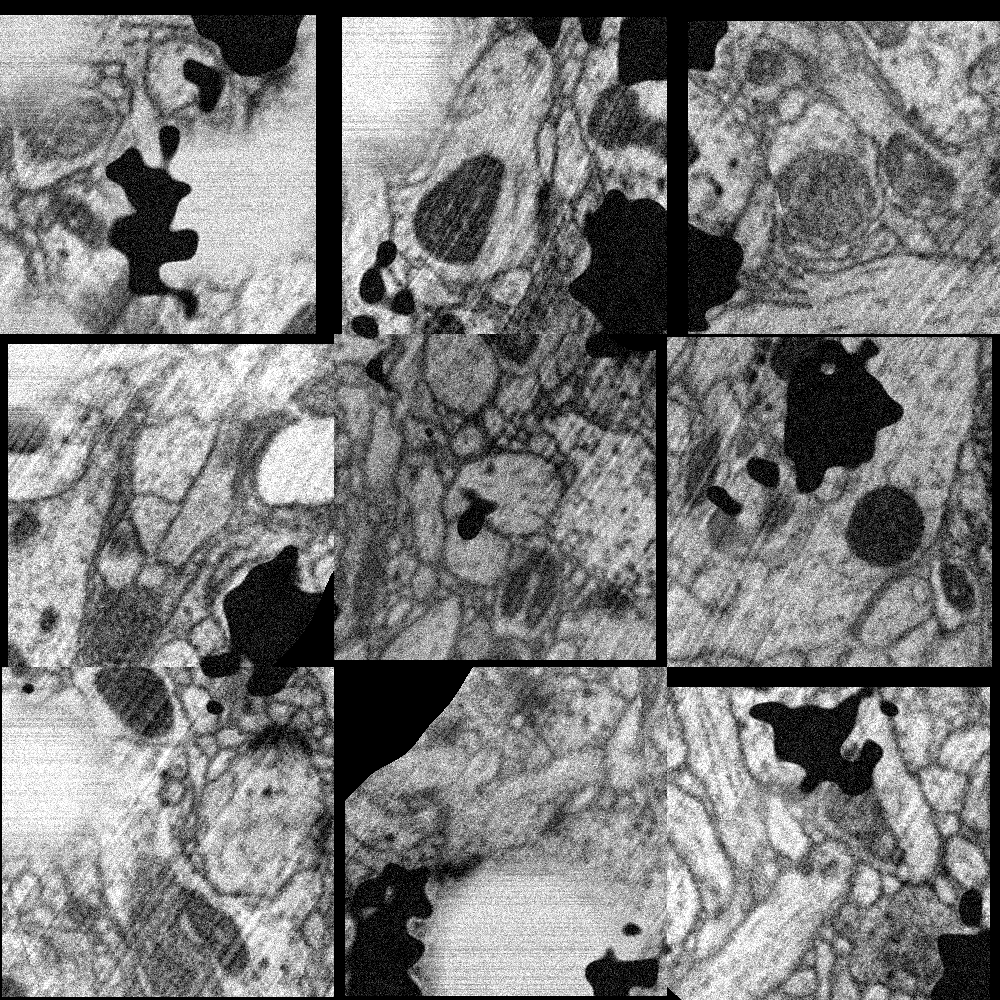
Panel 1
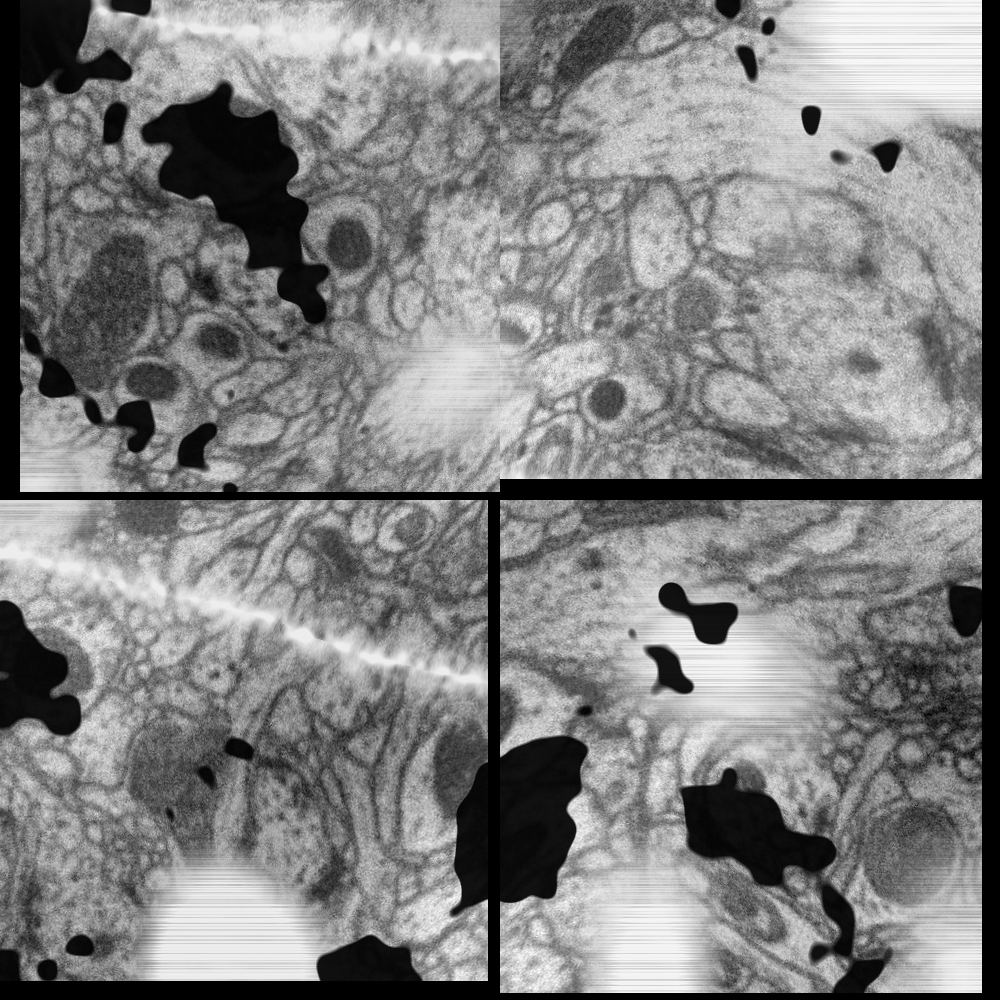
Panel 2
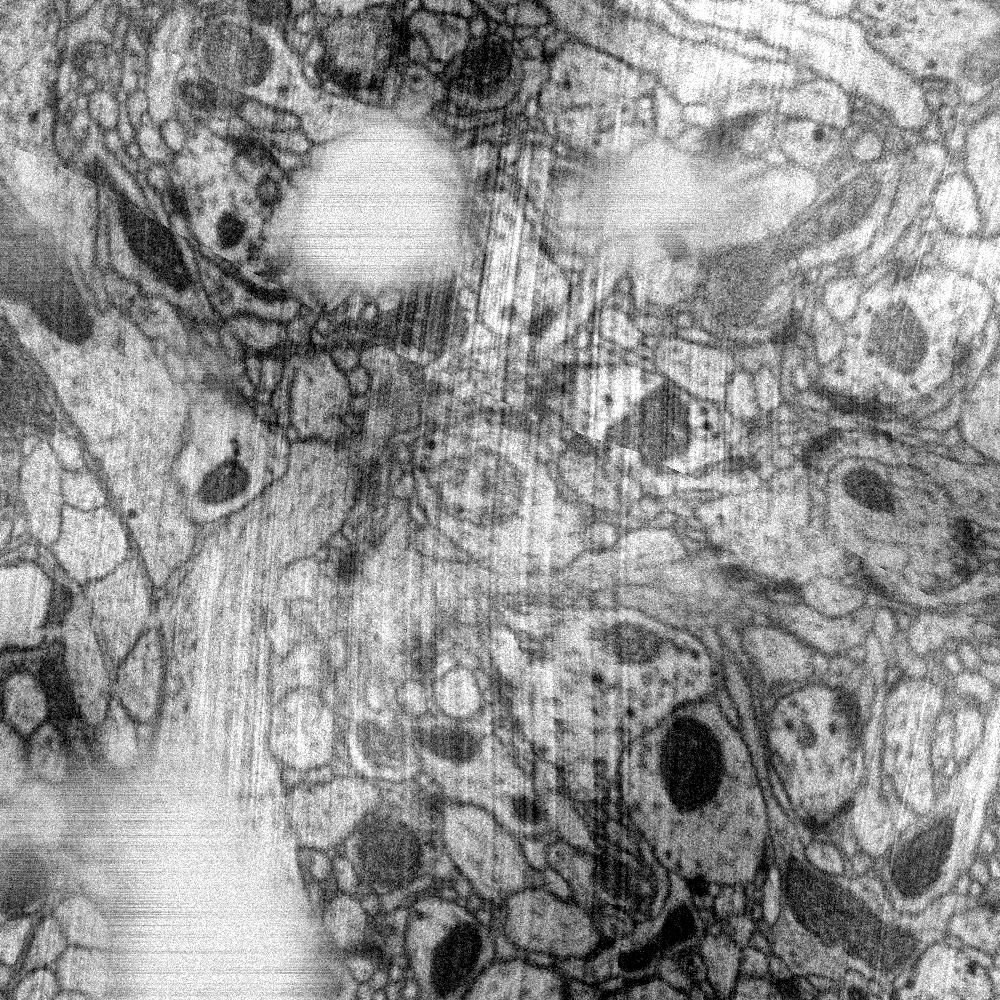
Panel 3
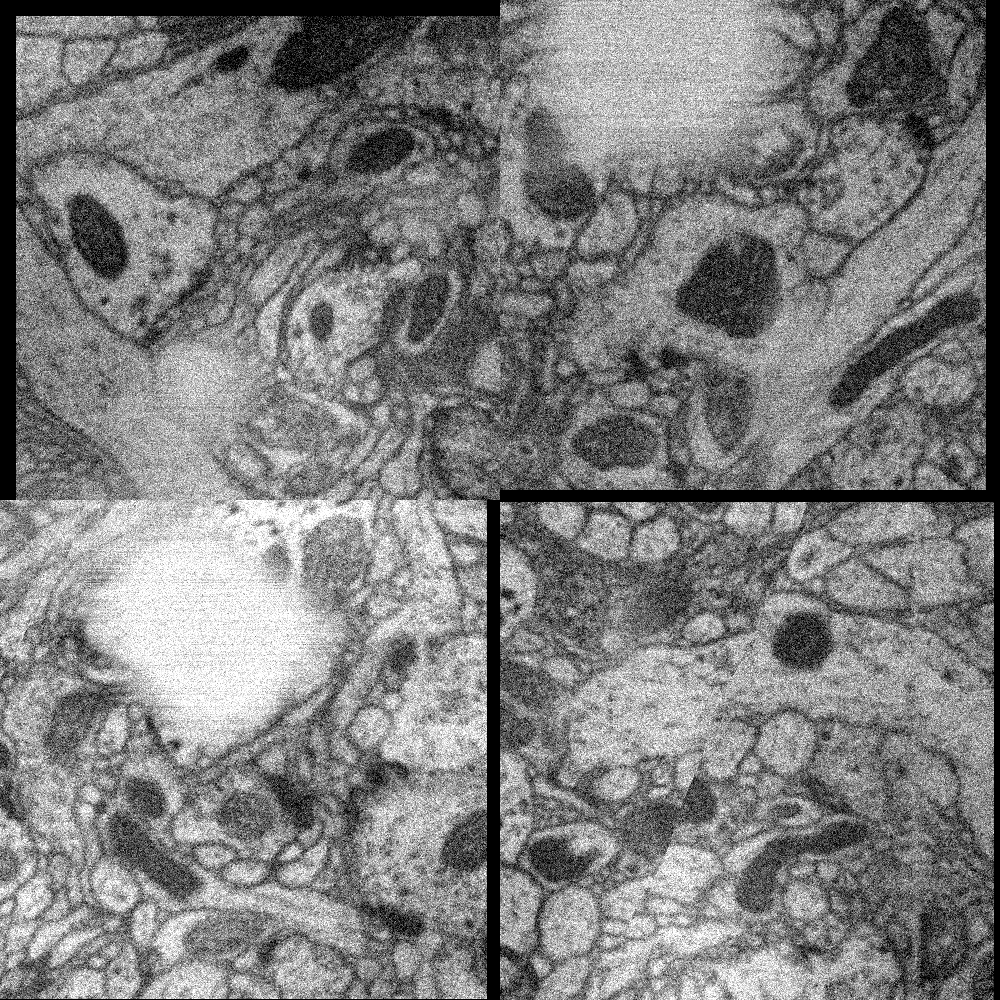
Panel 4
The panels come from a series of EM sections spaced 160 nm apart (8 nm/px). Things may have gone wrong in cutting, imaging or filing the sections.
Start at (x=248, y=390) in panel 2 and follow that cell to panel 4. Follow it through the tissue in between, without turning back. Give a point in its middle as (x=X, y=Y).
(x=246, y=810)

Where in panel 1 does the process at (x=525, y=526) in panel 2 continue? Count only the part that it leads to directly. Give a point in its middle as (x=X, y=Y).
(x=151, y=516)

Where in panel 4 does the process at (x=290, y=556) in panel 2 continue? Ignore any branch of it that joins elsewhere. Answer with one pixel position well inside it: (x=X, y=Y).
(x=796, y=27)

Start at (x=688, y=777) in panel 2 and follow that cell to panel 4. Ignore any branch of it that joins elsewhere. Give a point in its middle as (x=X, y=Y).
(x=270, y=322)

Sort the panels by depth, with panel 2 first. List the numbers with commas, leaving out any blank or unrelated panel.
2, 3, 4, 1

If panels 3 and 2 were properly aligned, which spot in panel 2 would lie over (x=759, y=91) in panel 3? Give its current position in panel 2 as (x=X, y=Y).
(x=326, y=847)

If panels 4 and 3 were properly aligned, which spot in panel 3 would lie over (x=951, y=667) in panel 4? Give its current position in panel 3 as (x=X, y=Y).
(x=196, y=577)

